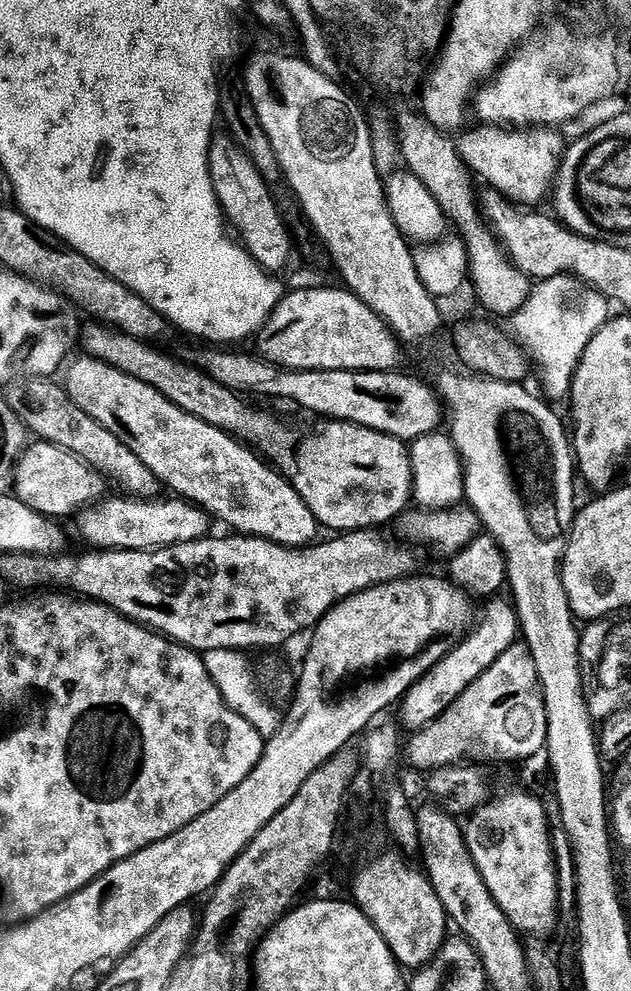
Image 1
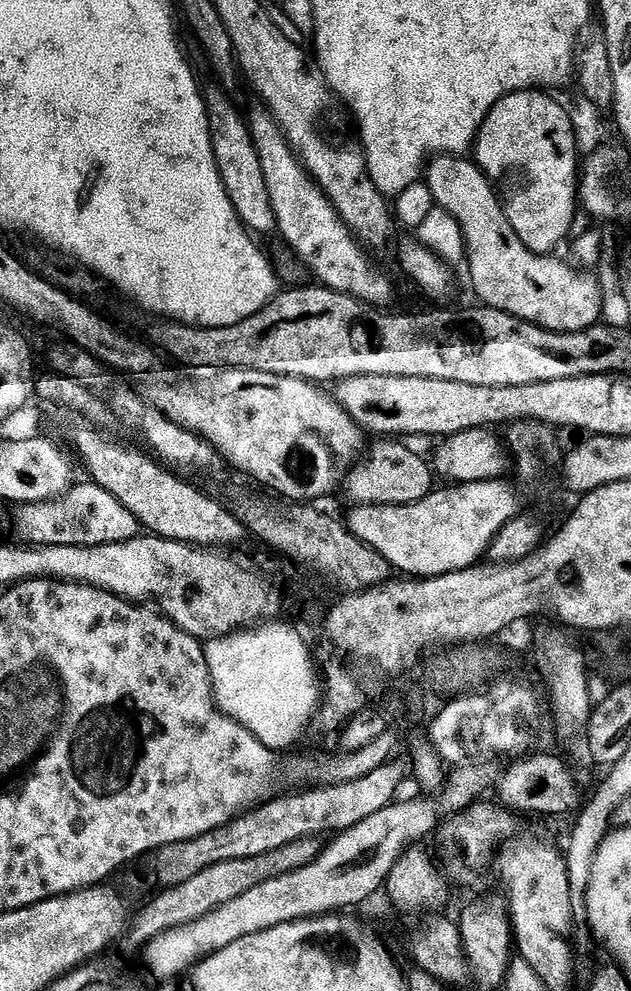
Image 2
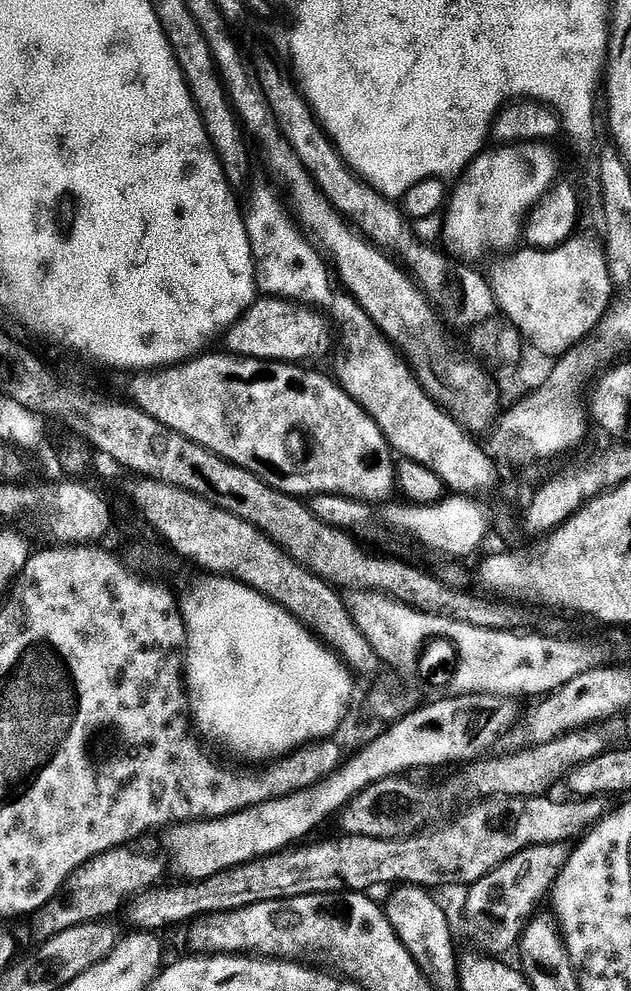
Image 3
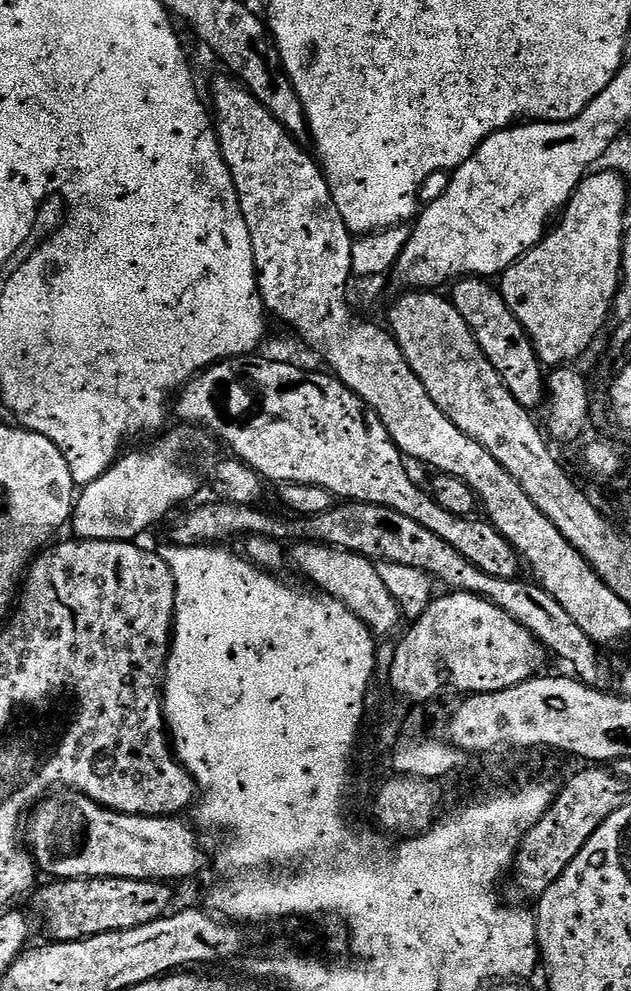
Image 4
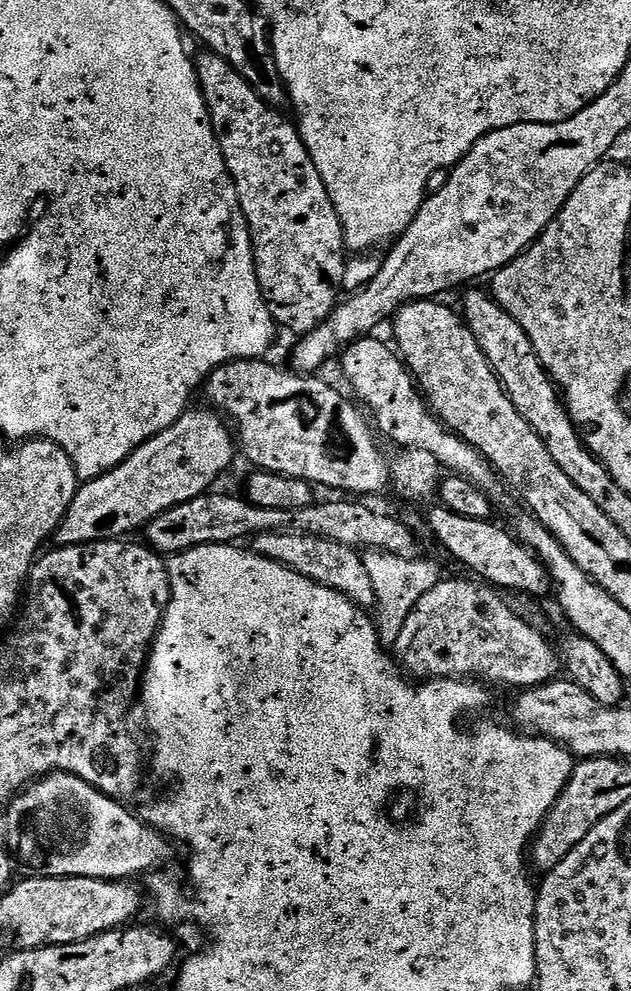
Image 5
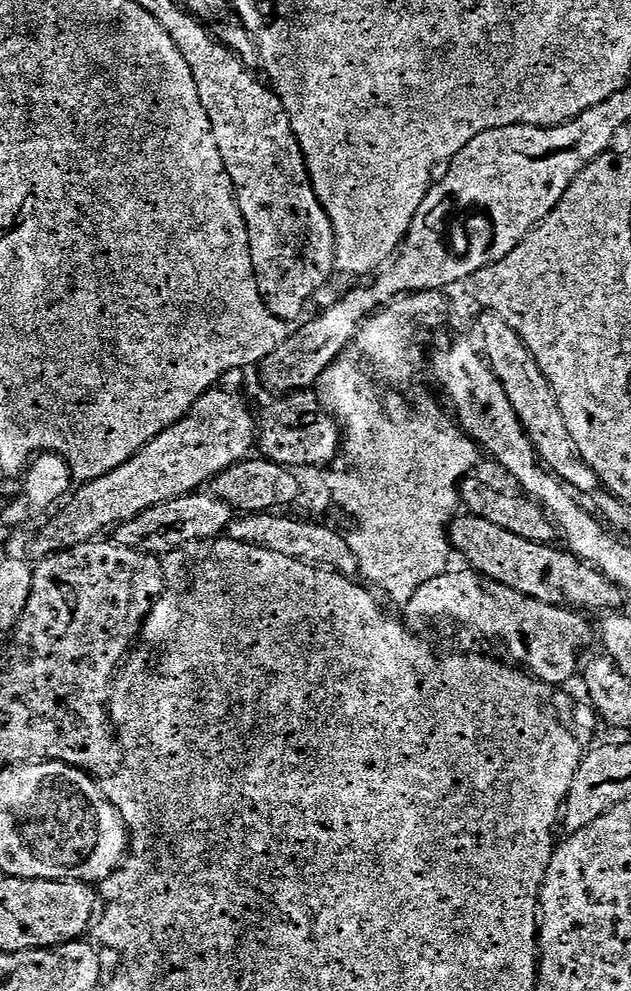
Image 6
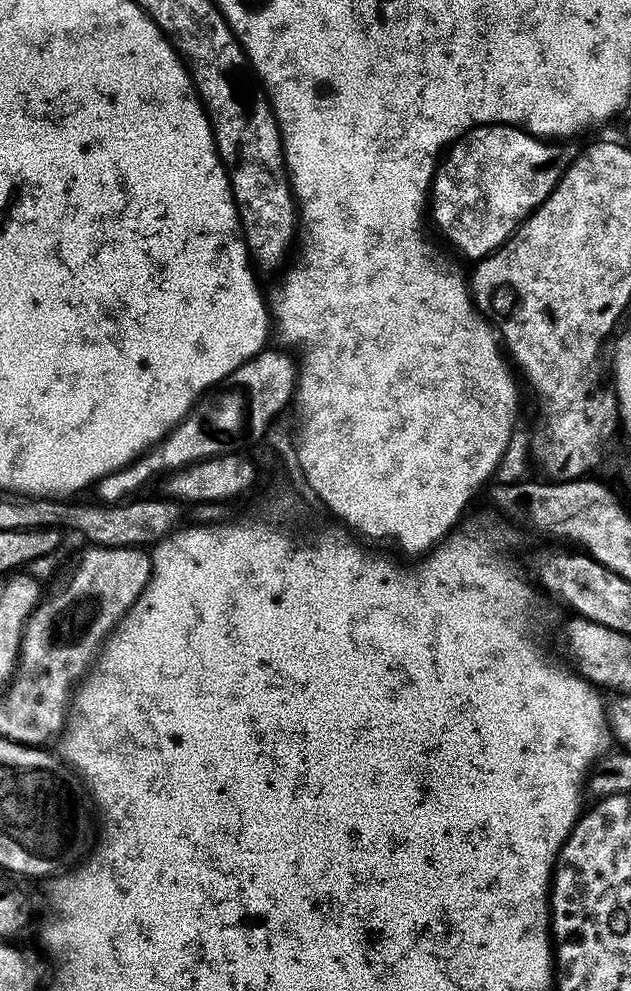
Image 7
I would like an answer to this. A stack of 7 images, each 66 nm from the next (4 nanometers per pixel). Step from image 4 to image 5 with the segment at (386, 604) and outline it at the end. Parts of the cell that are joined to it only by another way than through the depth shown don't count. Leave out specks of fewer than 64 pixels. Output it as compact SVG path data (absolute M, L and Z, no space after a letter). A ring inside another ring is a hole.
M283 531L255 535L251 539L250 548L260 556L270 557L271 560L276 560L280 564L294 569L304 577L309 577L328 588L337 589L345 596L351 597L356 604L363 608L373 607L377 603L375 588L370 573L366 570L365 559L353 546L312 534Z

